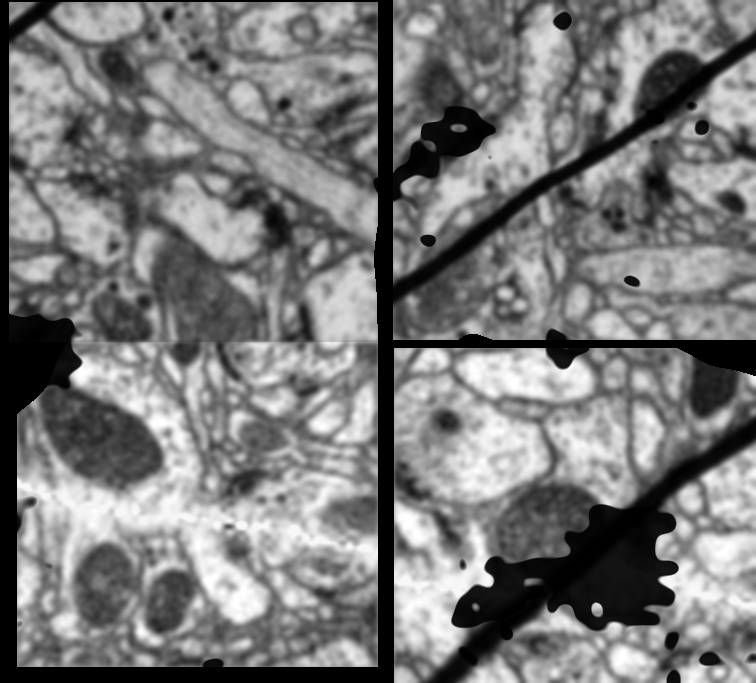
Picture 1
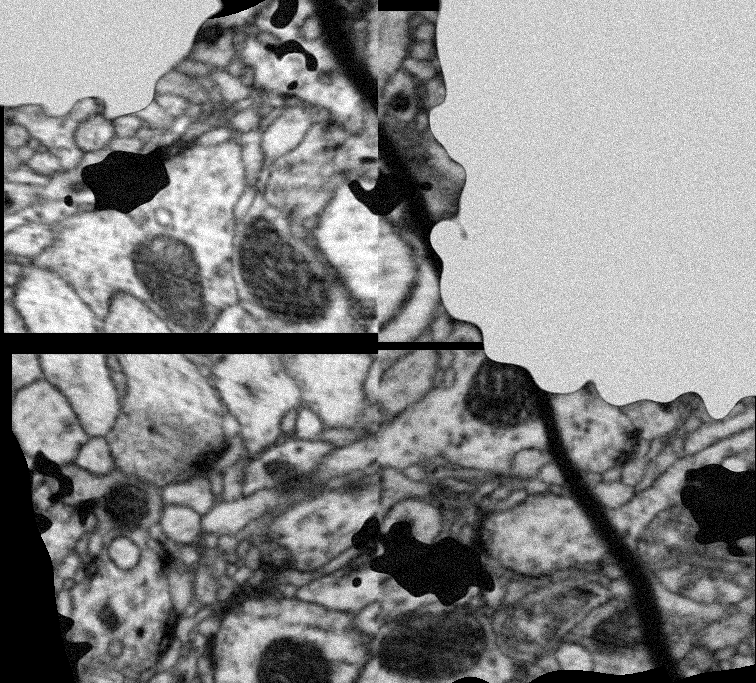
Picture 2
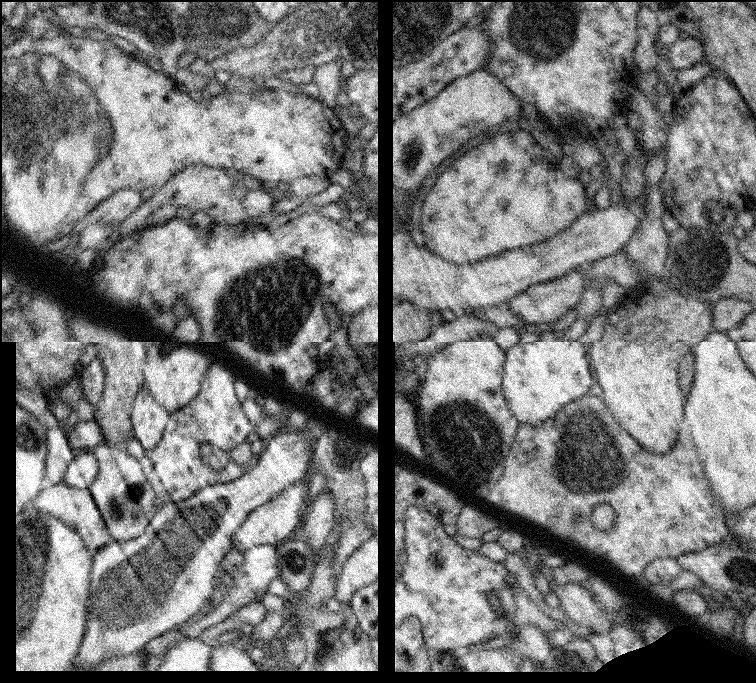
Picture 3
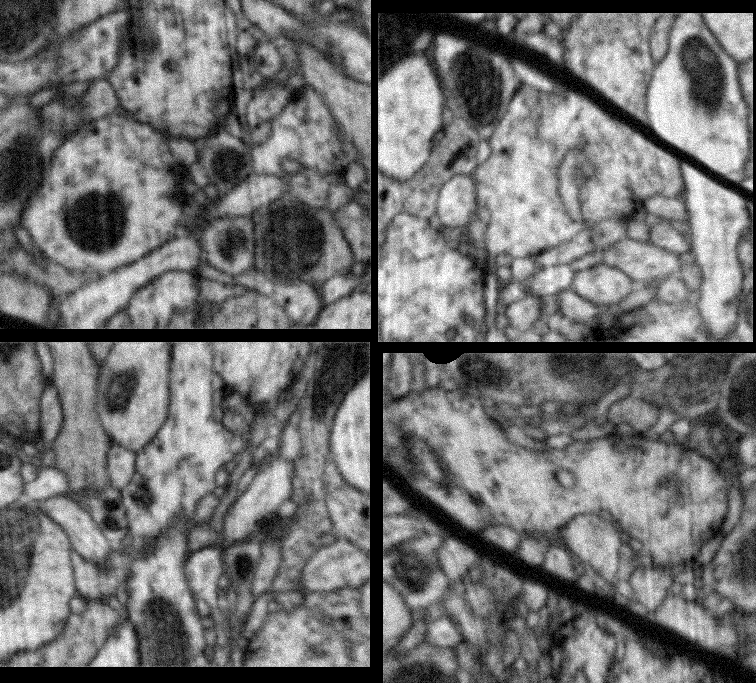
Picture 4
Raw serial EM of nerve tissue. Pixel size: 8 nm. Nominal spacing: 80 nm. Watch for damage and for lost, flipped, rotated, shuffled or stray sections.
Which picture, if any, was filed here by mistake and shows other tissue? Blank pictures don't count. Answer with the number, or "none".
none

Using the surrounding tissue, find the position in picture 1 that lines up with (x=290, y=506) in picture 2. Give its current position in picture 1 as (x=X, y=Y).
(x=314, y=516)

